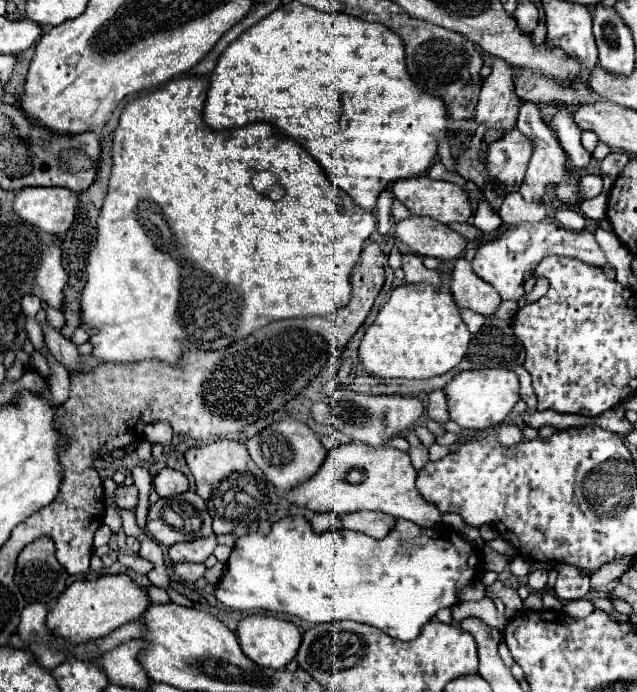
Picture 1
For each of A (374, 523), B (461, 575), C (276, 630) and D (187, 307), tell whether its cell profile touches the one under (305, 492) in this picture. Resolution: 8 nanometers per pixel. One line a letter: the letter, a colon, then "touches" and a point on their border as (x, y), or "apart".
A: touches (370, 510)
B: touches (416, 523)
C: apart
D: apart

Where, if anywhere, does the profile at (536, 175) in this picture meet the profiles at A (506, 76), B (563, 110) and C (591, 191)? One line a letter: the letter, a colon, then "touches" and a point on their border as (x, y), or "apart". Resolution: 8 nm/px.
A: touches (517, 114)
B: touches (558, 142)
C: touches (576, 190)

